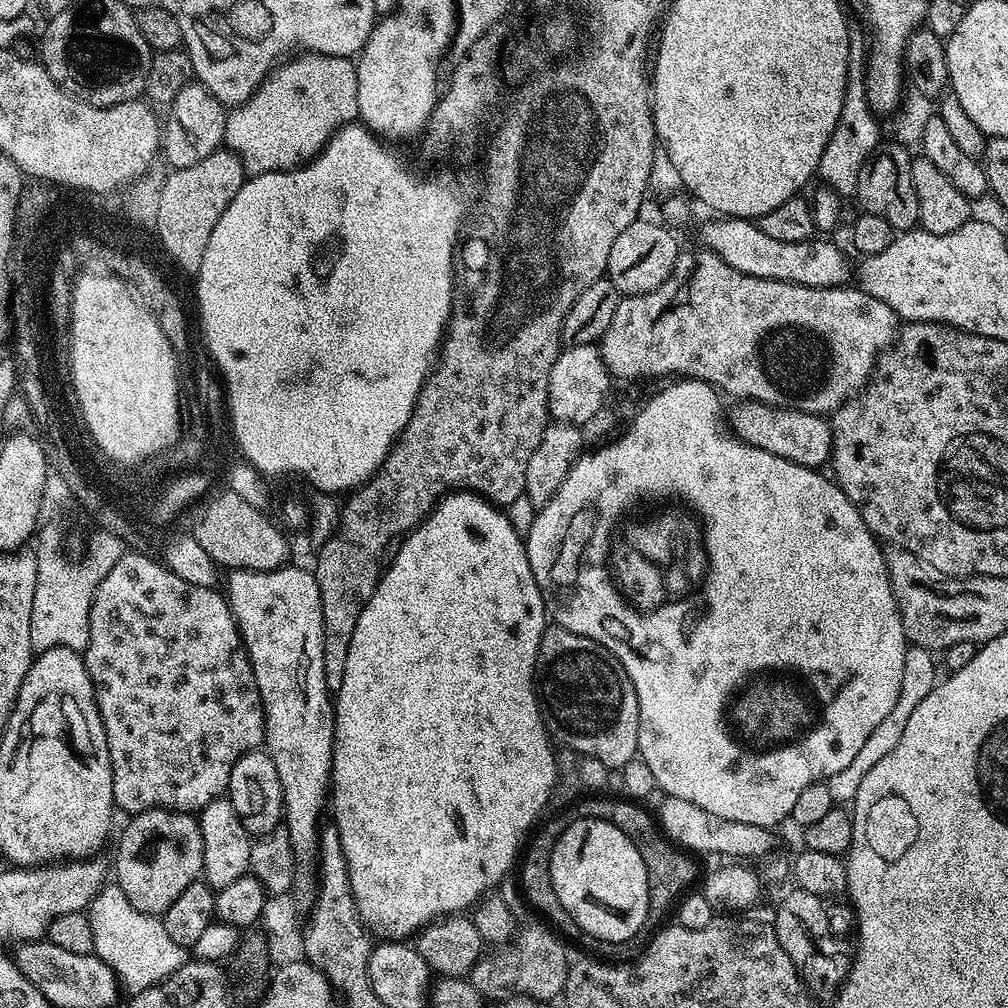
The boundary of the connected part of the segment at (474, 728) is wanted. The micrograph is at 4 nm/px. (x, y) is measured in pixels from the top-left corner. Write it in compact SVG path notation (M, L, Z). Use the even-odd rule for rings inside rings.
M467 490L449 492L447 496L443 496L438 501L435 508L424 517L421 523L417 524L411 532L399 541L399 544L400 549L397 550L392 565L389 568L387 565L383 569L370 602L366 602L366 606L362 610L362 618L358 618L358 626L354 626L354 638L350 638L350 654L346 658L346 674L342 678L342 686L334 694L336 725L334 726L334 742L332 743L332 778L330 781L330 814L332 812L336 818L334 827L338 830L342 842L342 850L350 878L350 890L354 894L356 909L360 919L364 922L365 929L372 934L377 932L380 935L378 937L385 941L407 941L409 938L415 937L420 929L431 924L433 920L445 914L460 914L471 909L481 897L495 889L492 888L495 884L502 883L504 875L511 868L513 871L514 865L521 855L522 845L525 843L526 837L533 831L537 821L541 819L539 816L542 816L546 802L552 793L552 787L556 785L558 779L556 756L552 753L554 744L548 735L548 727L544 725L544 719L536 701L536 685L534 683L538 642L542 642L542 634L546 627L546 609L542 594L538 590L538 582L534 582L534 574L530 570L525 541L522 539L521 533L517 532L515 526L511 524L507 511L501 510L491 500L484 499L476 492Z

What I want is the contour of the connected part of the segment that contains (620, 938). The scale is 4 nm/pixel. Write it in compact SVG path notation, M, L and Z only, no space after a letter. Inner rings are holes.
M580 818L565 827L553 848L550 874L558 902L581 933L604 944L621 944L648 924L648 871L638 846L610 822Z

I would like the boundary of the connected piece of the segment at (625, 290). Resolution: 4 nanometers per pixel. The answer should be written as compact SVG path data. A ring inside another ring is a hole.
M637 218L630 226L626 226L626 230L618 234L614 246L610 246L606 279L614 282L614 286L624 296L637 296L658 290L658 286L670 278L682 251L682 245L672 237L670 229L644 219Z

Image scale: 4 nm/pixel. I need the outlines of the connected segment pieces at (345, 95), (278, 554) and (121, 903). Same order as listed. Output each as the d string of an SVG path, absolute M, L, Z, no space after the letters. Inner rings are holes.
M300 54L272 69L267 80L245 104L228 112L224 144L244 163L245 173L282 172L300 167L323 152L338 128L359 117L355 91L350 90L350 68L330 56Z
M223 490L214 495L195 505L190 535L196 539L198 546L202 546L202 550L206 550L206 554L210 554L216 565L224 570L241 568L269 572L289 563L288 555L292 548L284 537L283 527L280 529L278 525L271 524L261 509L250 506L249 502L232 491Z
M105 883L87 909L90 930L94 930L95 955L116 971L116 978L129 993L135 994L160 984L186 962L186 950L166 934L163 919L138 910L122 894L119 884Z

